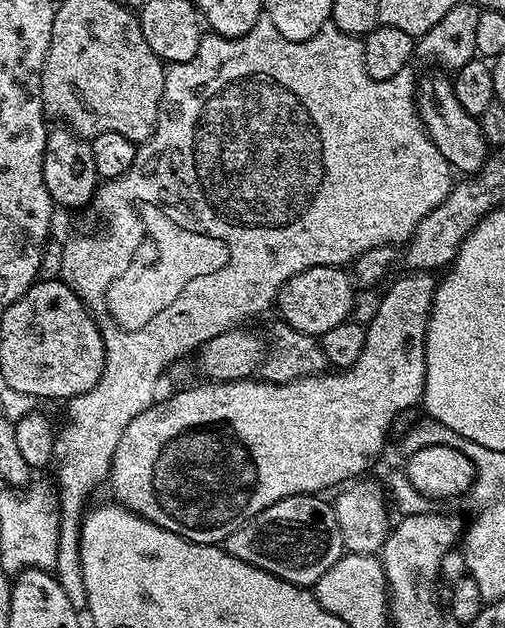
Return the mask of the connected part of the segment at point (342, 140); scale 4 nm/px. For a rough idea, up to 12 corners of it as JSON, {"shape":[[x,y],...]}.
{"shape":[[267,16],[165,67],[60,281],[52,573],[180,354],[453,191],[415,77]]}

